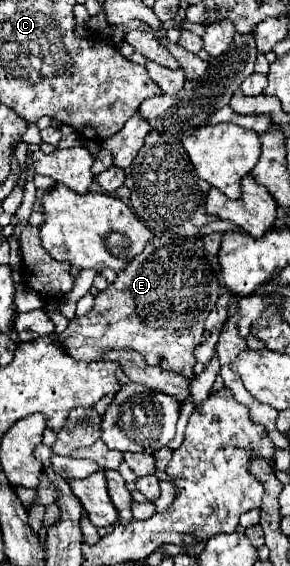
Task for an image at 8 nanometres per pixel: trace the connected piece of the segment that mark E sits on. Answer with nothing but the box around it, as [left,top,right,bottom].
[58,234,220,380]

